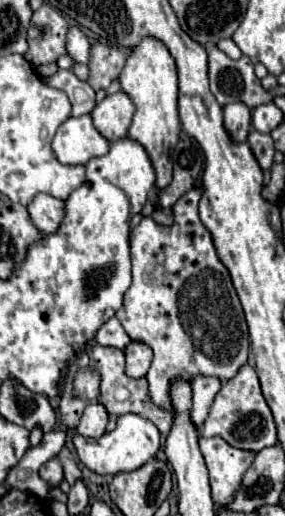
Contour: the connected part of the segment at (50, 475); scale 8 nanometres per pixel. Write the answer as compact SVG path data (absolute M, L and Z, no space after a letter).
M51 458L47 464L43 464L43 468L39 470L39 476L49 482L51 488L57 488L63 482L63 468L61 462L57 458Z

